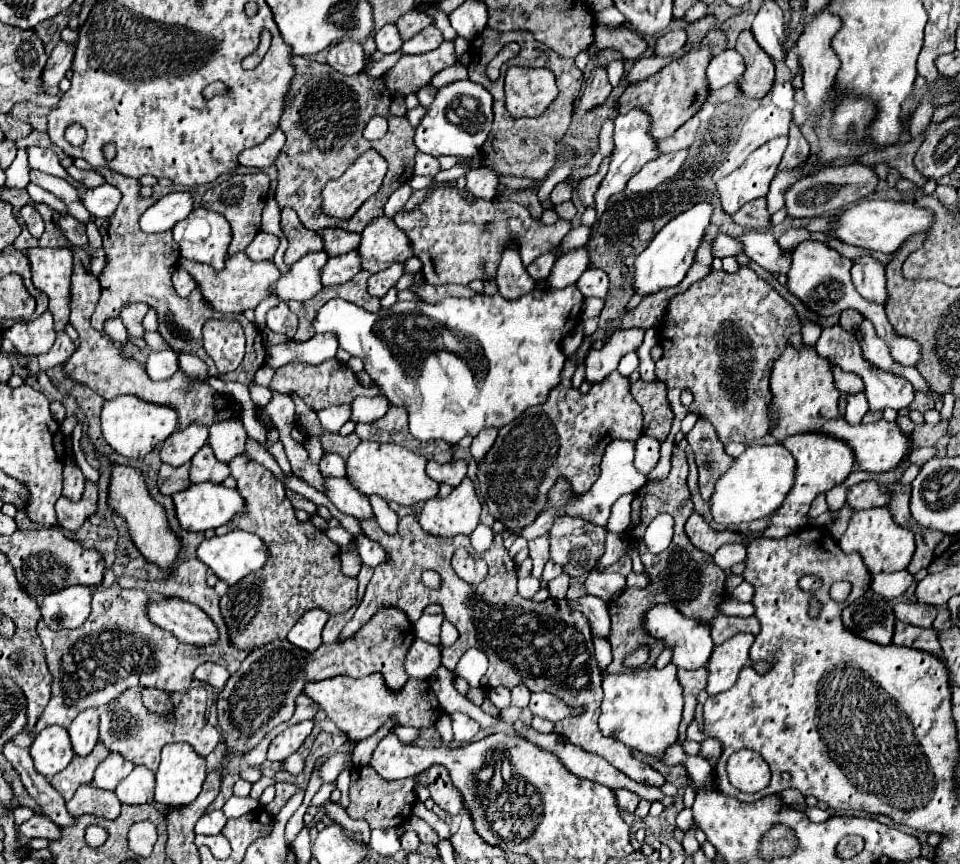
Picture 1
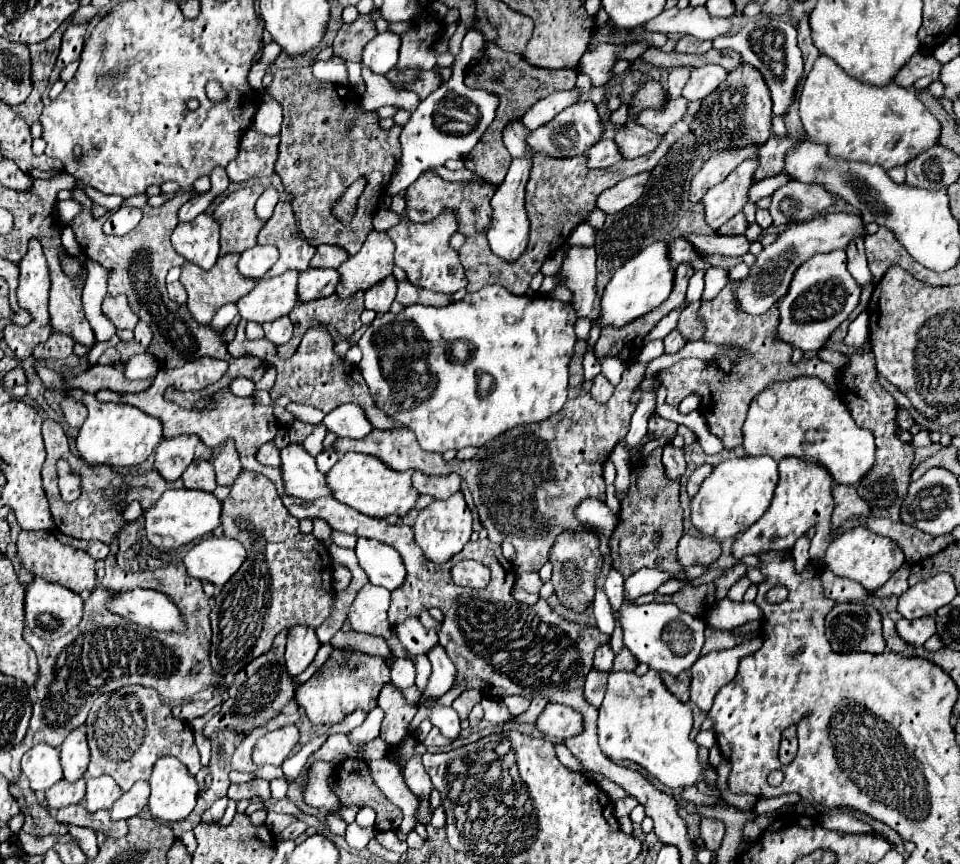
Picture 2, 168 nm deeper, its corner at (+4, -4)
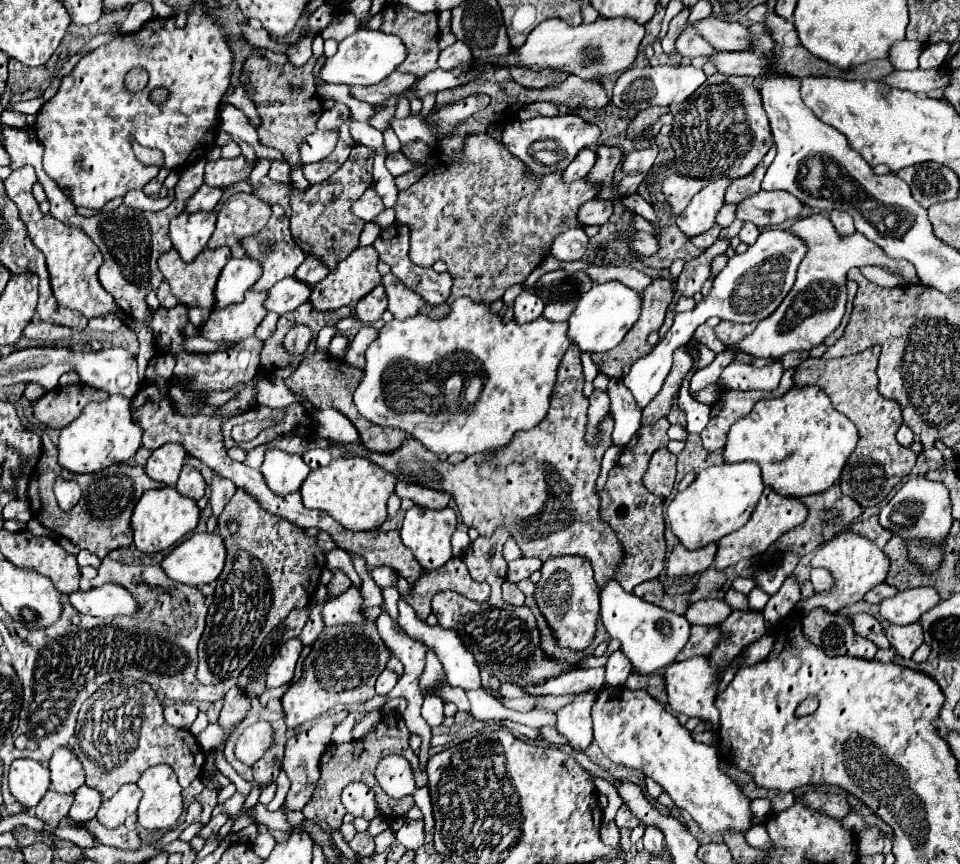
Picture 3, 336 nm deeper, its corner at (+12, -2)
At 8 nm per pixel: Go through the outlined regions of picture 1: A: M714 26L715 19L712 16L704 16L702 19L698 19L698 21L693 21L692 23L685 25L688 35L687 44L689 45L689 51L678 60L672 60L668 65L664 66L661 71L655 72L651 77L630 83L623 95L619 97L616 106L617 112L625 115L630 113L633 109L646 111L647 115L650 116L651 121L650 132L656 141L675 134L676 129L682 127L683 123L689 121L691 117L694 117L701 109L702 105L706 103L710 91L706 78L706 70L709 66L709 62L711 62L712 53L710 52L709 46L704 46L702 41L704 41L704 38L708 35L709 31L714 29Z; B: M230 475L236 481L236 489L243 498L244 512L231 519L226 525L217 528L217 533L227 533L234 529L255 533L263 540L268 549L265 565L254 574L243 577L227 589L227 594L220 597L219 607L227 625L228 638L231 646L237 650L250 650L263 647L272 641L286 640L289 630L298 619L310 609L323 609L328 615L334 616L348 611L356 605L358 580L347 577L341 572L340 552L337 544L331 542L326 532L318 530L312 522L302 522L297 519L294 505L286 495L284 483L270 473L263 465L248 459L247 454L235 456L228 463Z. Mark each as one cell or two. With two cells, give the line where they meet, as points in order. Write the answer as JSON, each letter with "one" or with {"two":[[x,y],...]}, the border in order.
{"A":"one","B":"one"}

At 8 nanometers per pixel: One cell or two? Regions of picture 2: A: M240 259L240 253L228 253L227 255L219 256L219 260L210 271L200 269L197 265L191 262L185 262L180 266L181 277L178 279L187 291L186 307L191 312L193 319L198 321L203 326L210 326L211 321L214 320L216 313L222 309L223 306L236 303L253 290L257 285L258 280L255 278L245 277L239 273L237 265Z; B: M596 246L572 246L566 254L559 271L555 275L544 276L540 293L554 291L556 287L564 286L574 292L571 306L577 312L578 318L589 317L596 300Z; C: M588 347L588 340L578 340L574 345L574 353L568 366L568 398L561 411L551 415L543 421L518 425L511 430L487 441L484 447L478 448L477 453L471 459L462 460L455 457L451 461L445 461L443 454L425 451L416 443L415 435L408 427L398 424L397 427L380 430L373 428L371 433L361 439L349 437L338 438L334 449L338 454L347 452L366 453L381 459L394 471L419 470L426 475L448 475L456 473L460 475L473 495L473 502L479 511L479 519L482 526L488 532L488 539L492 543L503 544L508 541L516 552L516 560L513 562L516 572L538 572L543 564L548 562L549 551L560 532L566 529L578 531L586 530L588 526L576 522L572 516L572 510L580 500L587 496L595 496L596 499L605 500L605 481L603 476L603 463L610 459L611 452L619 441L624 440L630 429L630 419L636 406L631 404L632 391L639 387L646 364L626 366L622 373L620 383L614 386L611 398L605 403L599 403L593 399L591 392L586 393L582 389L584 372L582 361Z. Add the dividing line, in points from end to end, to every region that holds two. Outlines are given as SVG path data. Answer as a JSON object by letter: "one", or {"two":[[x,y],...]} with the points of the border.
{"A":"one","B":"one","C":"one"}

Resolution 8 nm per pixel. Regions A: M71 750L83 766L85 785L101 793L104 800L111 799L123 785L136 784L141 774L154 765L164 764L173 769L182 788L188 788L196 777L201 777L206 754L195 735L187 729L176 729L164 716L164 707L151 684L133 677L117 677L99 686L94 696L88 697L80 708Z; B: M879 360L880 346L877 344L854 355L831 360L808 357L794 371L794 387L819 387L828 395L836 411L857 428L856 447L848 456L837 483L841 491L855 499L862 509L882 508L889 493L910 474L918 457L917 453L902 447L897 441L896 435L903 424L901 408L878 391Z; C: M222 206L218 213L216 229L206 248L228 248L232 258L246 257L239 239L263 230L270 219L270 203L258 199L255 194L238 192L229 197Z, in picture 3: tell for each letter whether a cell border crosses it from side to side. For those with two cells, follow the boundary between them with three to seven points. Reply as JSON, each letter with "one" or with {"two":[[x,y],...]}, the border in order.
{"A":"one","B":"one","C":"one"}

